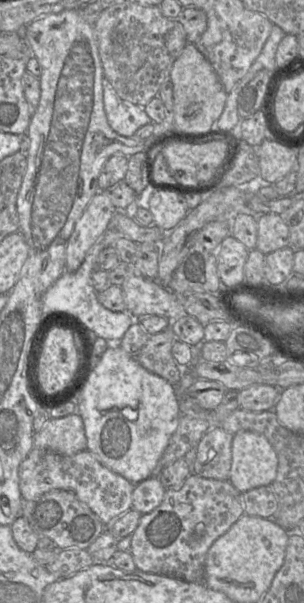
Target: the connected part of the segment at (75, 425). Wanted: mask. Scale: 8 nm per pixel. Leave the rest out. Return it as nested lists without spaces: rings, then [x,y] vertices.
[[[75,412],[50,418],[39,432],[34,433],[33,445],[67,456],[86,450],[87,439],[81,416]]]

